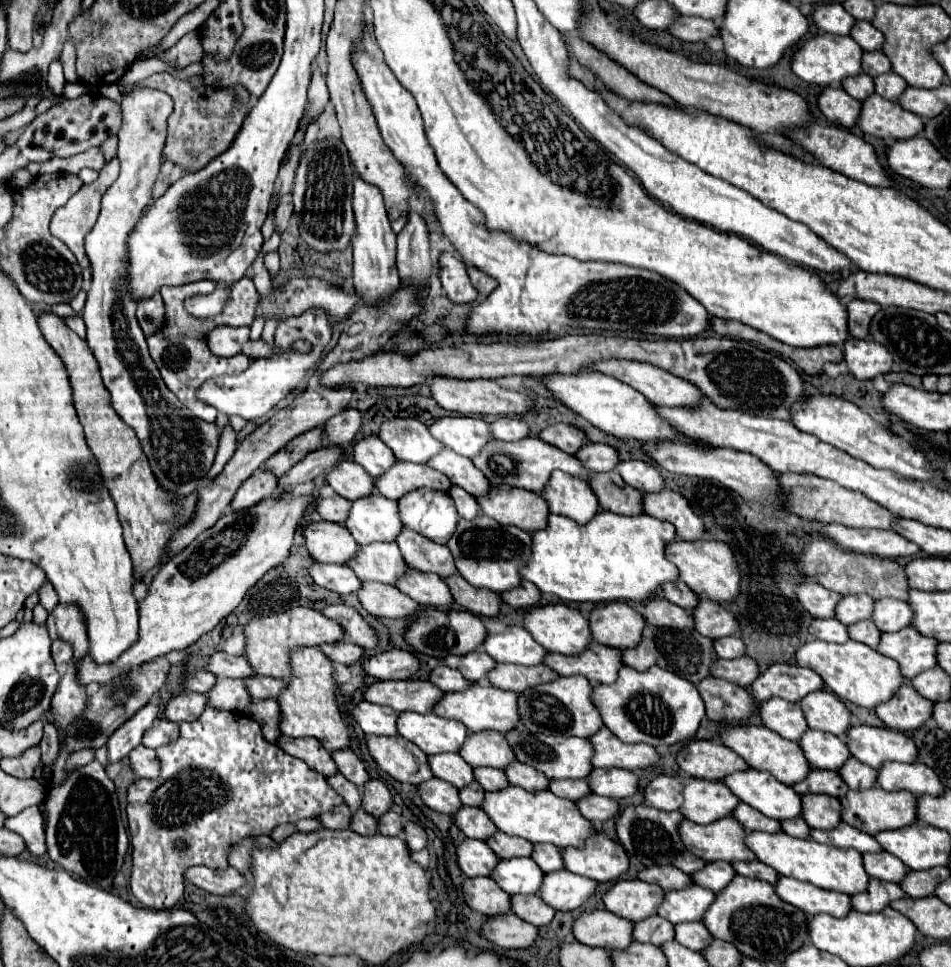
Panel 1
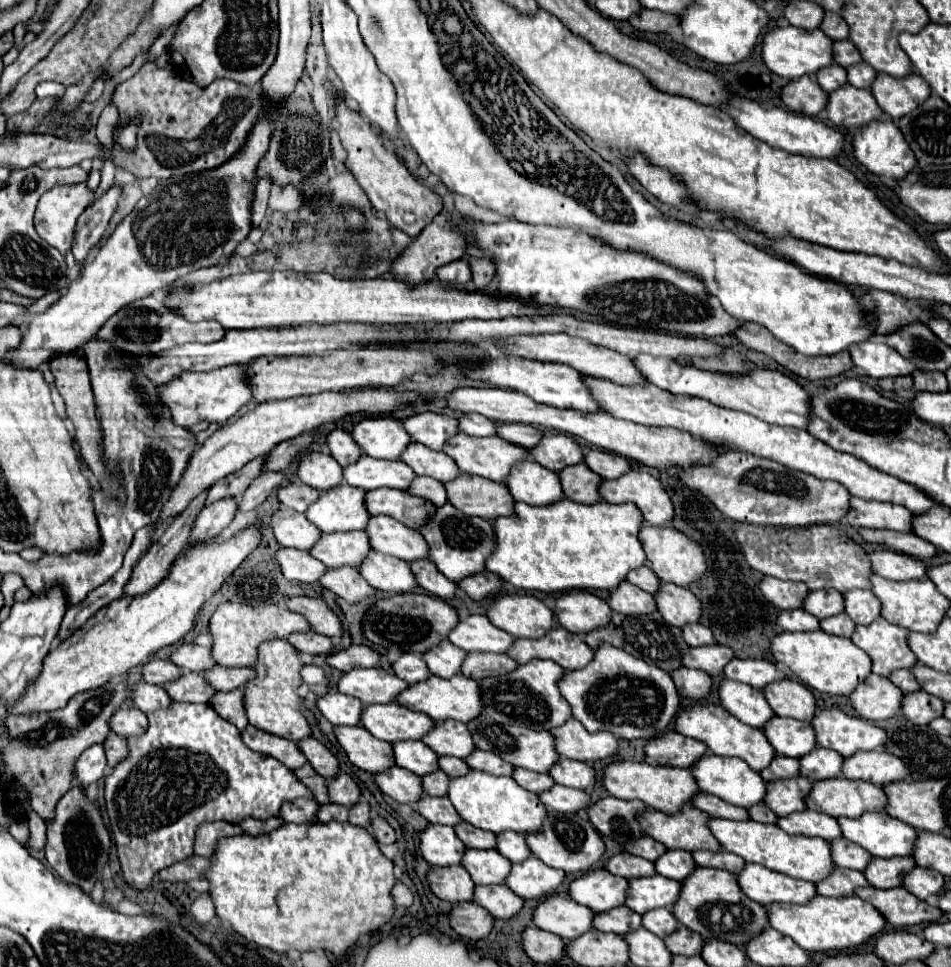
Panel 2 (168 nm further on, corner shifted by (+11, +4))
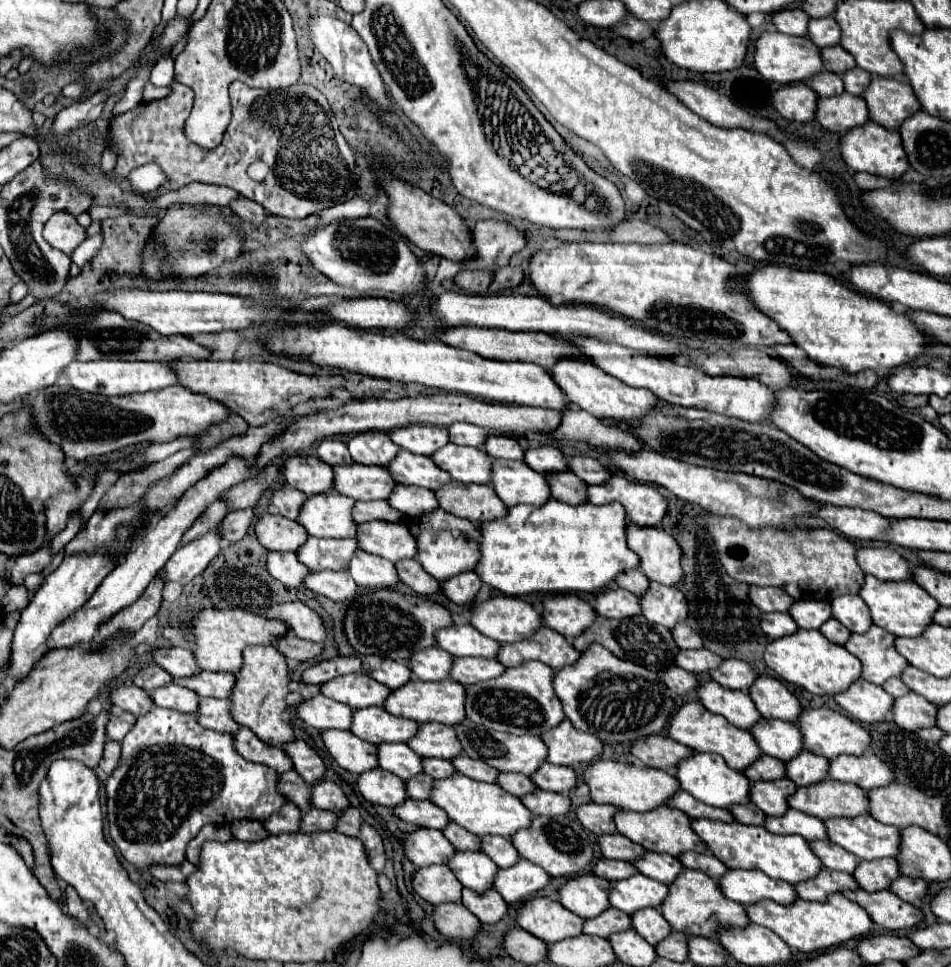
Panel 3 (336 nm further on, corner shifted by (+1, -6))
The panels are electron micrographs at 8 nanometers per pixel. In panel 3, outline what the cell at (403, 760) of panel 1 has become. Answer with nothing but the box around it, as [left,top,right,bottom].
[322,730,378,774]

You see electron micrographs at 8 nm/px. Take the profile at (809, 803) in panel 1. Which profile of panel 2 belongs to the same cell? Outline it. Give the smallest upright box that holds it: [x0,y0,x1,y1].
[764,776,812,816]

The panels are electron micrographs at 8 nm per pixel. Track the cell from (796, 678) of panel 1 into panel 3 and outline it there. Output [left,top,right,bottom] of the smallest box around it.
[710,658,756,690]

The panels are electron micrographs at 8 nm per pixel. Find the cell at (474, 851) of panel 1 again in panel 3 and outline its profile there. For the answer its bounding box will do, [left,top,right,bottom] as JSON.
[400,828,454,868]

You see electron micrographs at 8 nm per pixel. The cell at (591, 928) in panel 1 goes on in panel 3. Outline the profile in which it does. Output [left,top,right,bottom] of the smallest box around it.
[516,896,582,944]

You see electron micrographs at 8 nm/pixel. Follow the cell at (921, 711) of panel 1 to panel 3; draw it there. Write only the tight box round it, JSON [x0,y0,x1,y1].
[836,680,894,722]

